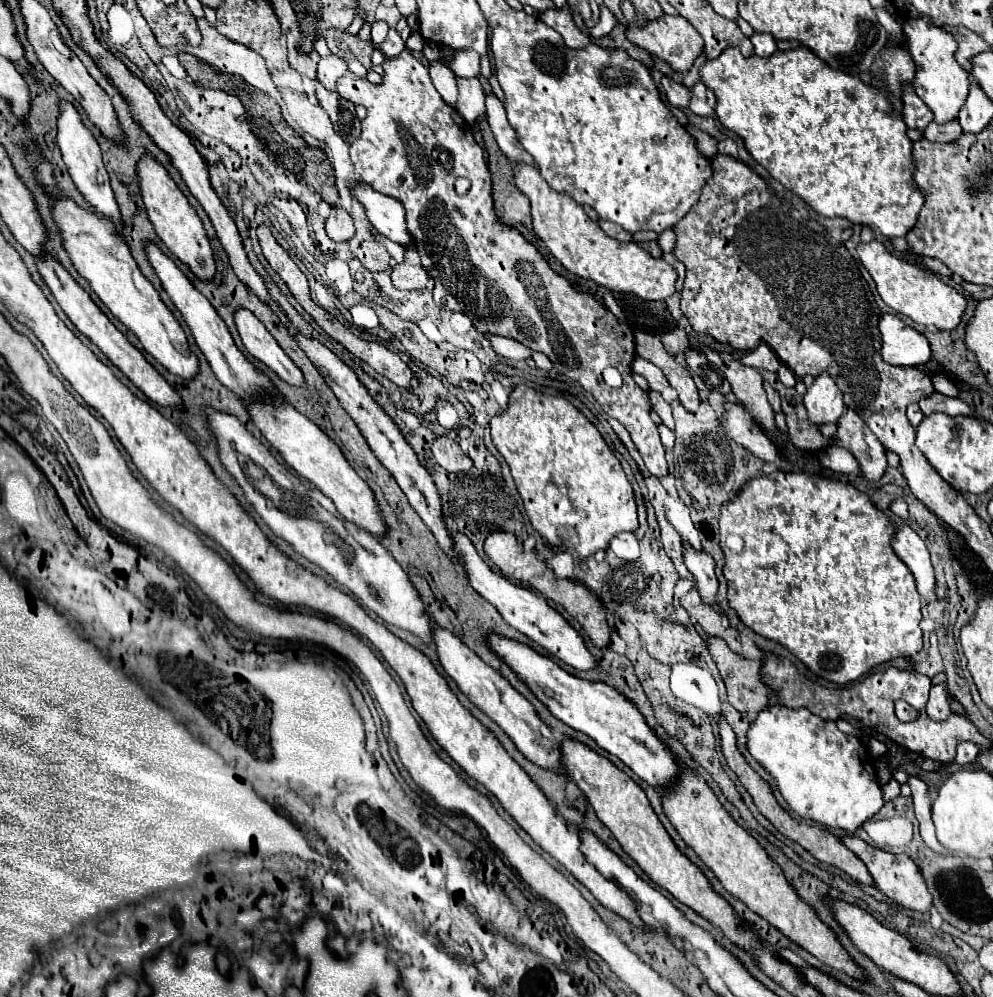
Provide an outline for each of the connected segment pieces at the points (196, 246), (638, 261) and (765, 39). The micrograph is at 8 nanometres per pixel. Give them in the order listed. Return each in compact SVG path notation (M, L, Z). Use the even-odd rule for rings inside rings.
M145 154L137 166L137 176L139 176L143 202L145 202L149 220L151 220L157 236L173 252L173 256L177 256L183 264L189 266L189 270L199 280L209 280L209 278L213 280L215 278L215 260L213 260L213 250L209 248L207 232L205 232L199 216L195 214L195 210L183 196L183 192L177 188L177 184L169 176L169 172L159 162L155 162L149 154ZM199 260L203 264L199 264Z
M515 164L513 166L513 184L529 198L531 202L531 216L533 216L533 232L545 242L545 246L549 248L549 252L573 274L581 276L581 278L589 278L595 280L597 284L607 286L609 290L617 290L617 292L633 292L643 300L665 300L675 292L675 280L677 280L677 272L671 264L667 264L665 260L657 260L653 258L649 252L645 252L643 248L639 248L635 242L617 242L613 238L609 238L597 222L593 222L585 212L583 206L577 204L567 192L557 192L553 190L539 174L539 170L535 166L527 166L527 164Z
M753 34L751 38L751 44L753 44L753 50L757 56L771 56L773 52L777 52L777 44L775 44L775 38L771 38L769 34Z

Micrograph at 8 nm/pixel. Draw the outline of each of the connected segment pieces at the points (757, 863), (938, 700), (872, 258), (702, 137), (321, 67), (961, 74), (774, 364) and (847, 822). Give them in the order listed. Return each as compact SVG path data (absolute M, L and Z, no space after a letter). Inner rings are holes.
M685 770L681 786L677 786L677 790L669 790L669 794L663 794L663 808L683 840L717 874L727 892L741 898L753 912L757 912L781 934L799 944L803 950L811 952L827 966L855 980L869 978L869 974L861 970L855 960L845 952L835 932L825 922L821 922L815 910L801 900L793 886L789 886L781 868L767 856L765 848L729 816L729 812L721 806L721 802L715 798L713 790L705 784L703 778L695 776L691 770Z
M937 684L931 686L929 690L929 700L925 706L925 712L933 718L933 720L945 720L949 716L949 692L947 692L947 684Z
M879 240L861 242L857 246L857 254L859 254L863 266L867 268L867 272L871 274L871 278L875 280L881 298L897 314L903 314L921 326L933 326L937 330L955 330L957 328L957 324L967 308L967 300L961 292L947 286L933 272L929 272L917 264L911 264L909 260L893 256Z
M687 126L687 130L695 136L697 148L699 148L699 152L703 156L707 156L707 158L715 158L717 156L717 140L713 136L709 136L707 132L703 132L703 130L695 128L695 126Z
M329 54L321 58L317 64L317 78L329 90L335 90L337 78L341 78L345 72L347 72L347 60L337 54Z
M927 16L907 18L903 22L903 32L909 38L909 52L917 66L917 76L913 82L917 96L931 108L935 116L933 120L937 124L957 118L957 110L961 110L969 92L969 74L955 60L957 52L955 38L945 28L935 26Z
M759 344L755 350L743 354L741 362L747 366L753 366L757 370L769 370L769 372L777 372L777 368L779 368L779 360L767 344Z
M765 708L759 712L755 722L747 734L749 742L747 748L753 758L777 780L779 792L783 794L785 802L801 816L815 820L829 828L841 828L845 832L855 832L865 820L873 818L883 806L883 792L877 782L875 766L871 756L862 742L843 734L835 722L827 722L813 712L799 708L799 710L785 710L785 708Z

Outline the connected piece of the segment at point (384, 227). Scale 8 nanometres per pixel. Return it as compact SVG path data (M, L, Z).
M355 184L355 194L357 200L365 206L369 222L381 236L405 248L411 246L413 238L405 224L405 210L397 200L377 194L375 190L369 190L365 184Z

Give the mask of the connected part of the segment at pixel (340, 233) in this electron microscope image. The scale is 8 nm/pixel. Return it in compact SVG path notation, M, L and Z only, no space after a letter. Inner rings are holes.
M333 206L329 218L325 220L325 230L331 240L347 242L349 238L353 238L355 228L353 228L353 220L351 220L349 212L343 210L341 206Z

